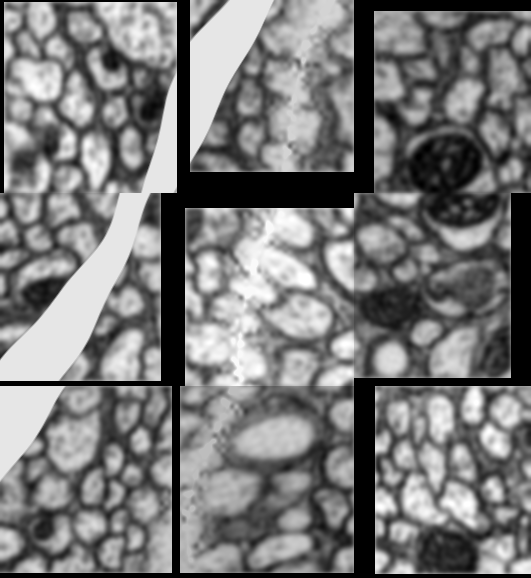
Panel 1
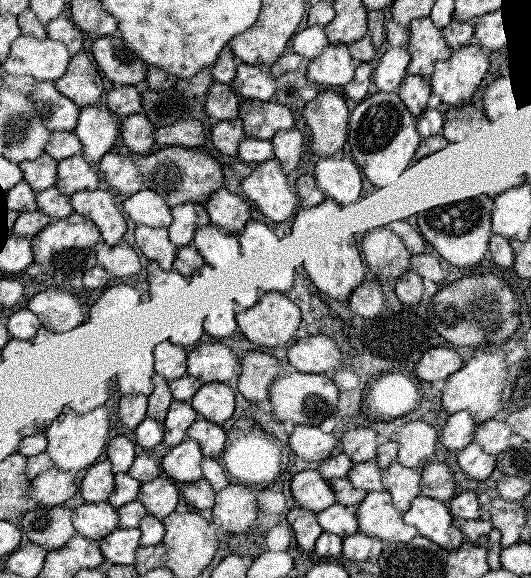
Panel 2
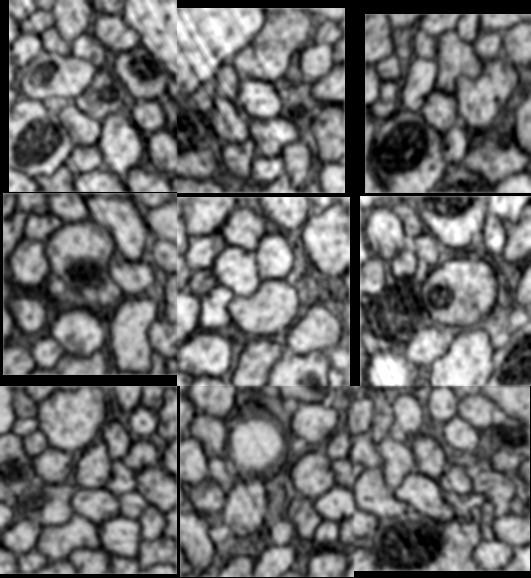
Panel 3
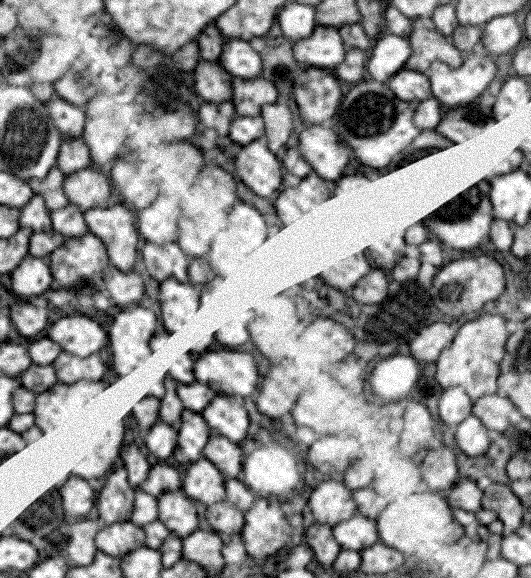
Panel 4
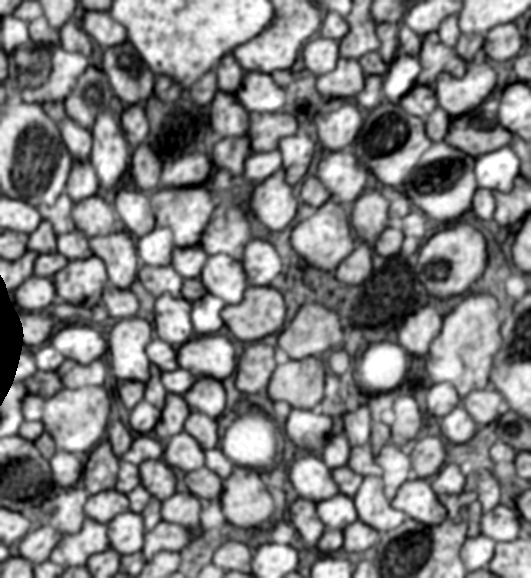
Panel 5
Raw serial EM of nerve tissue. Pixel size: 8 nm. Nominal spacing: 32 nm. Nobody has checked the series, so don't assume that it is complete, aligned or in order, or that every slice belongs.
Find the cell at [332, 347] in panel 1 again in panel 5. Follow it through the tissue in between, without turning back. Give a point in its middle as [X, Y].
[313, 330]

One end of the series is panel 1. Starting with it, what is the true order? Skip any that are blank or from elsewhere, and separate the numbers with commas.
1, 2, 3, 4, 5

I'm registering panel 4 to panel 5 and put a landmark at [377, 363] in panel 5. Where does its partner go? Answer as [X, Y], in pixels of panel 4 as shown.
[390, 373]

